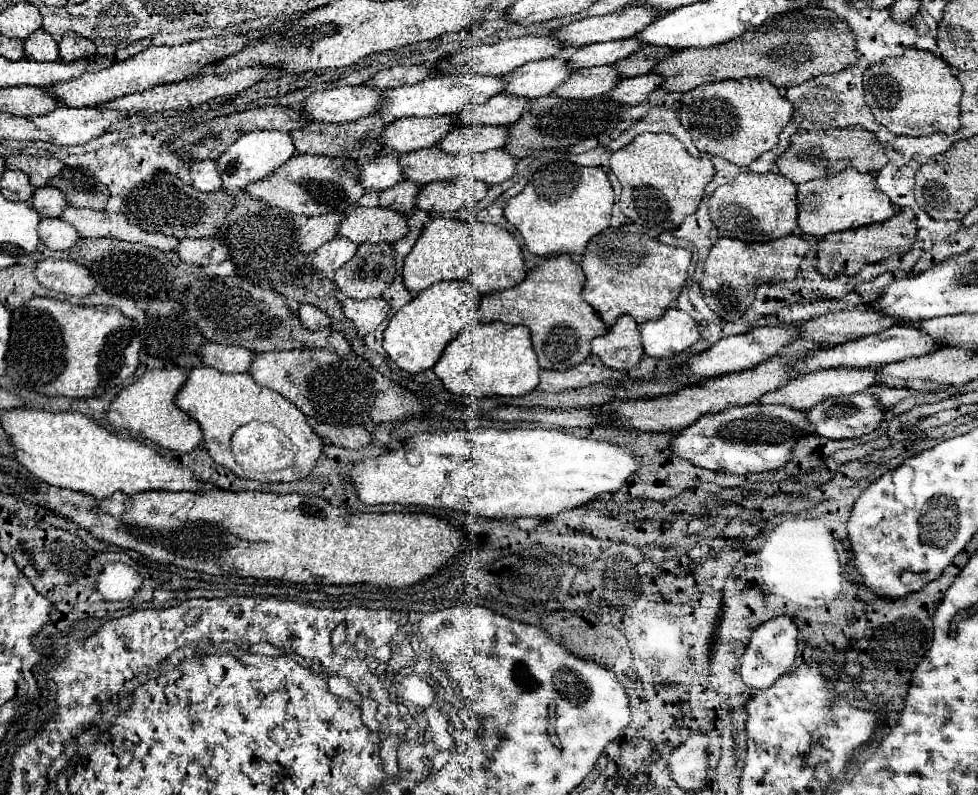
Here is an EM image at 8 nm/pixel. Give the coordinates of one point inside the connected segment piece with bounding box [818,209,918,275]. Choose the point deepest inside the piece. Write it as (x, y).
(838, 253)

